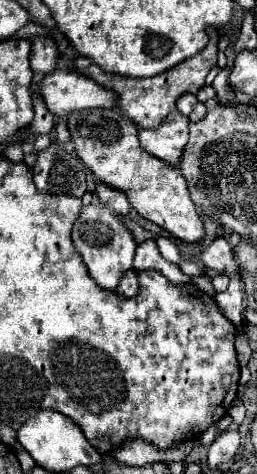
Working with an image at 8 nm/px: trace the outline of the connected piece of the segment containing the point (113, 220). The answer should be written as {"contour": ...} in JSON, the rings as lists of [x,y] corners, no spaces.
{"contour":[[[102,204],[84,206],[72,228],[72,244],[82,256],[90,278],[104,290],[116,290],[124,272],[132,270],[136,242],[122,220]]]}

